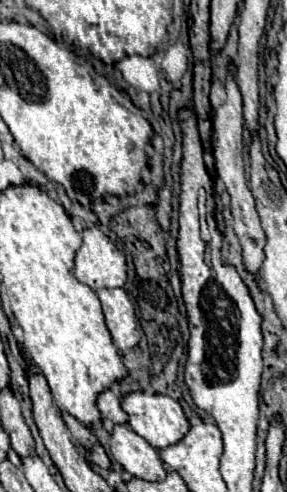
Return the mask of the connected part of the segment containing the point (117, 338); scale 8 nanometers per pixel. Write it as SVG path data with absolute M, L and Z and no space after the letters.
M123 288L97 290L97 296L103 304L103 314L105 314L107 328L113 336L113 344L121 352L137 346L141 331L135 308L127 292Z

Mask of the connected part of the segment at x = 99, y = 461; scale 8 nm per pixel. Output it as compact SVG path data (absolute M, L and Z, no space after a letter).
M97 444L97 446L89 452L89 462L97 464L97 466L101 466L101 468L105 468L105 470L111 470L111 460L109 460L109 456L107 456L107 452L103 450L101 444Z

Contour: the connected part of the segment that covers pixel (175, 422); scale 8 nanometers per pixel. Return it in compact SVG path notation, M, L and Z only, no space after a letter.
M131 392L121 402L123 410L129 414L131 428L145 438L153 448L163 450L167 446L177 444L189 432L189 420L177 400L165 394L147 394L147 392Z

